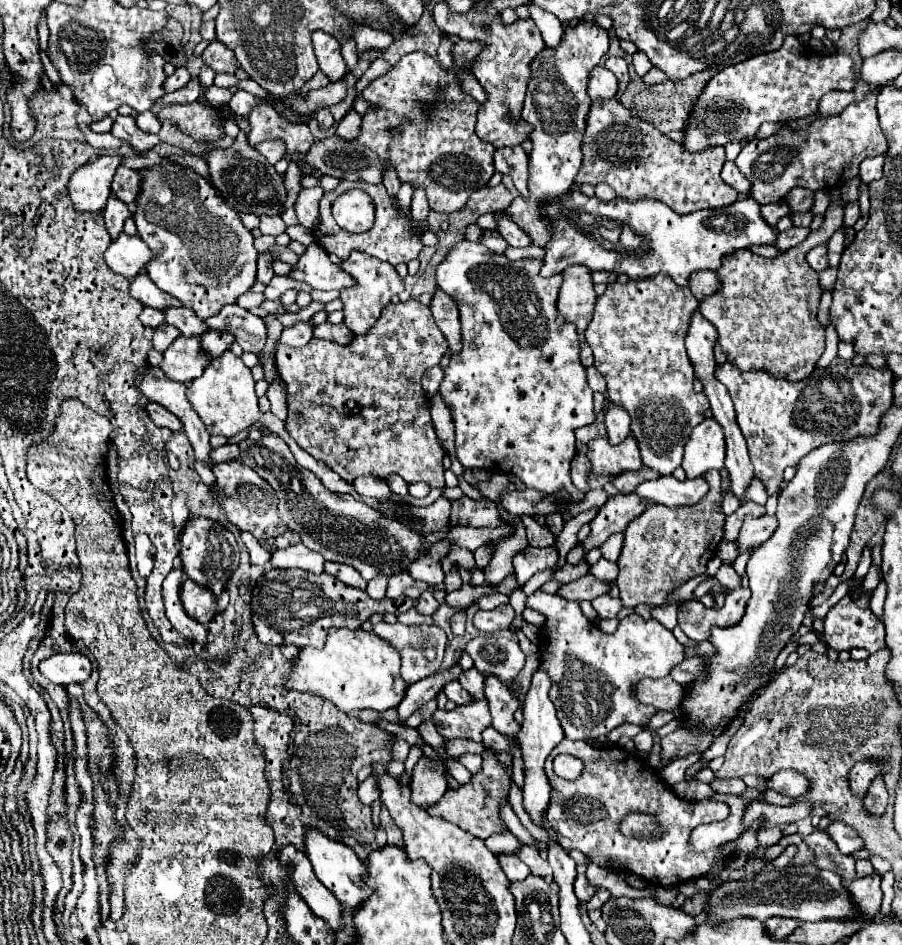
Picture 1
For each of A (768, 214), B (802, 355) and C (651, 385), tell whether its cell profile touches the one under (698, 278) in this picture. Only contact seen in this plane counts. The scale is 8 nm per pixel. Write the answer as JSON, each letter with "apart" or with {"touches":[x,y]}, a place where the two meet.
{"A":"apart","B":{"touches":[716,289]},"C":{"touches":[692,293]}}

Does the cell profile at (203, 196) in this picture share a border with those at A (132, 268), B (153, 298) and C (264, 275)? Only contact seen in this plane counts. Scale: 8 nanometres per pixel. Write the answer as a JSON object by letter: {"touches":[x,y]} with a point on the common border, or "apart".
{"A":{"touches":[147,247]},"B":{"touches":[162,289]},"C":{"touches":[256,267]}}

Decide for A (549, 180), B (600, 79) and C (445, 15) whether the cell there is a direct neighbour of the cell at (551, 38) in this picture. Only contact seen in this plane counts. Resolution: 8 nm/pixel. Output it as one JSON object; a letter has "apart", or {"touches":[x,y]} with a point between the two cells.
{"A":{"touches":[559,42]},"B":"apart","C":{"touches":[539,31]}}

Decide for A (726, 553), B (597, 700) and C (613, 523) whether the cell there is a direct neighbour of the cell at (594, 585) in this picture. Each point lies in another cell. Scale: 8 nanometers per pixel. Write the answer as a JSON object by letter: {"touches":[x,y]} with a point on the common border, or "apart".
{"A":"apart","B":{"touches":[567,598]},"C":"apart"}

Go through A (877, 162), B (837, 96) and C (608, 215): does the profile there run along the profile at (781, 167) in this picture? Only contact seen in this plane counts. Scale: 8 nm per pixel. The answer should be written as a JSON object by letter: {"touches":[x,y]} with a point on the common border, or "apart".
{"A":{"touches":[868,157]},"B":{"touches":[836,113]},"C":{"touches":[754,200]}}

